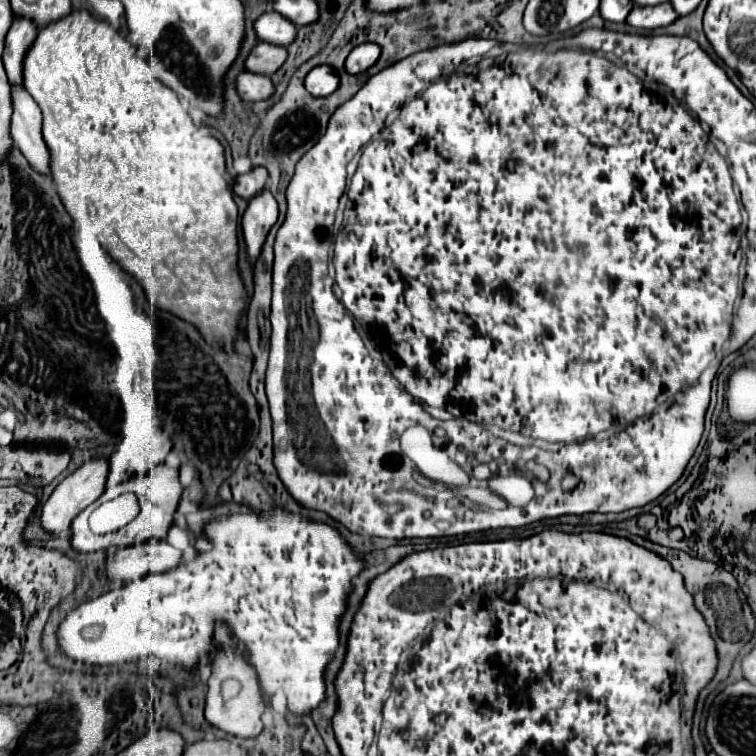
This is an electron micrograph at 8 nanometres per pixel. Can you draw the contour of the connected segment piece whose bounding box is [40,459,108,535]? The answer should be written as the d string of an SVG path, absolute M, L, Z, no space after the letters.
M92 459L88 463L84 463L80 469L76 469L72 475L68 475L48 497L48 501L42 507L40 513L40 525L46 533L50 535L58 535L70 529L72 519L86 509L90 503L94 503L102 491L104 491L104 483L106 483L106 475L108 475L108 461L106 459Z

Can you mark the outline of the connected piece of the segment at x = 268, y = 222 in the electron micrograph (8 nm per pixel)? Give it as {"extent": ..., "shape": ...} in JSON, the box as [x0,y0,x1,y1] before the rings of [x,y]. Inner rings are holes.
{"extent":[242,189,278,267],"shape":[[[264,189],[260,195],[256,195],[250,203],[248,209],[242,217],[242,235],[246,243],[246,253],[248,253],[248,263],[254,267],[256,259],[260,257],[262,245],[266,241],[266,235],[270,227],[278,219],[278,203],[272,197],[268,189]]]}

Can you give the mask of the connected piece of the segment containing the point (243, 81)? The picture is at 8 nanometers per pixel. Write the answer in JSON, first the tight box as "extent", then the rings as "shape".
{"extent":[236,71,274,101],"shape":[[[242,71],[236,77],[236,91],[242,101],[262,101],[274,93],[274,85],[266,75]]]}

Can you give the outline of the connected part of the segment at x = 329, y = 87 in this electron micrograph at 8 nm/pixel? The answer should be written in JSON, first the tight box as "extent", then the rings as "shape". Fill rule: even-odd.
{"extent":[304,65,340,97],"shape":[[[318,65],[318,67],[314,67],[306,75],[304,85],[306,85],[306,89],[308,89],[310,95],[314,95],[314,97],[326,97],[326,95],[330,95],[330,93],[334,93],[338,89],[340,77],[334,71],[334,67],[330,67],[330,65]]]}

